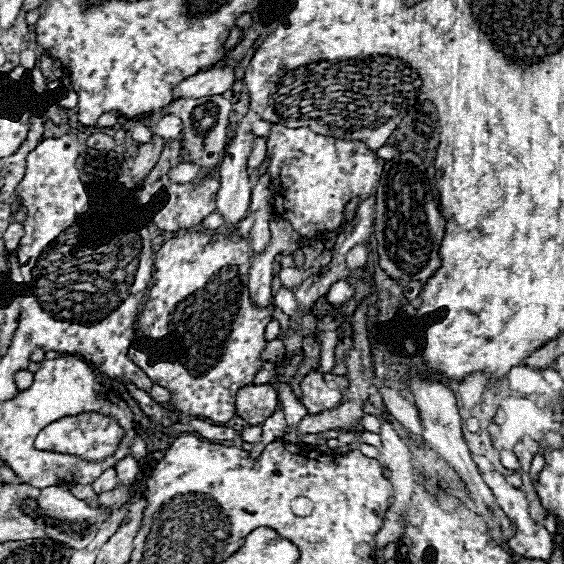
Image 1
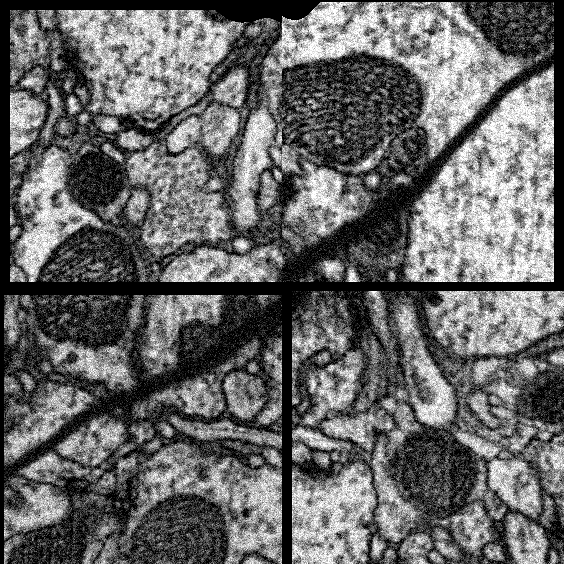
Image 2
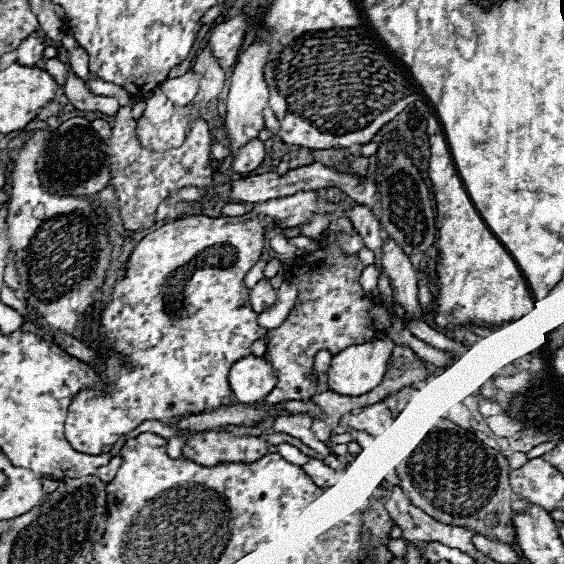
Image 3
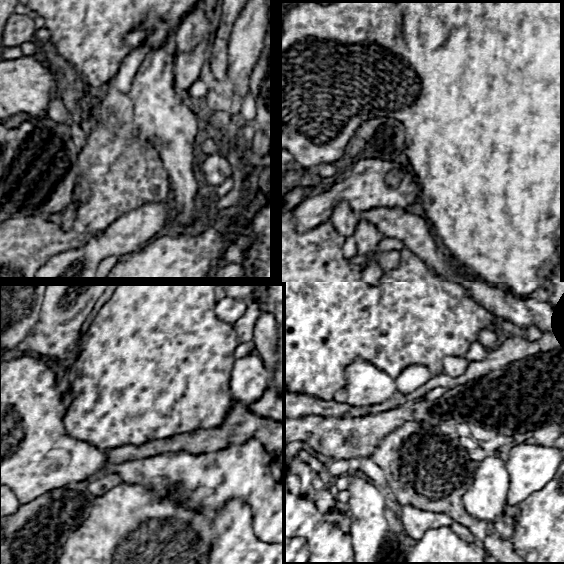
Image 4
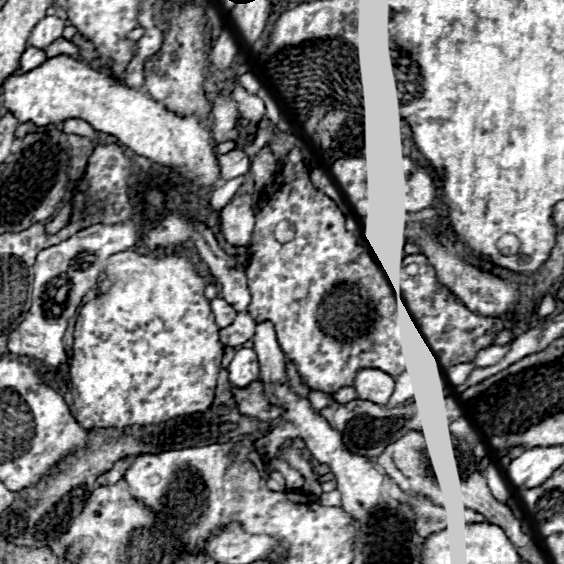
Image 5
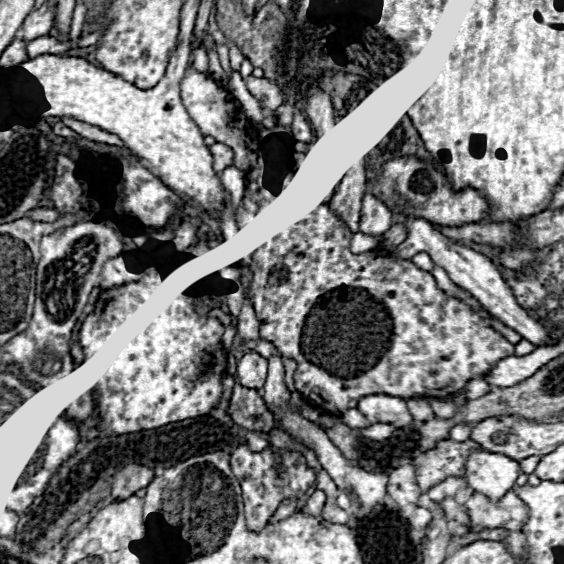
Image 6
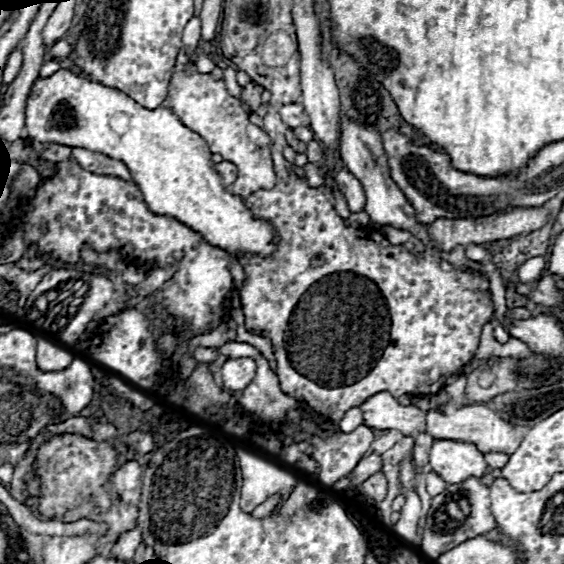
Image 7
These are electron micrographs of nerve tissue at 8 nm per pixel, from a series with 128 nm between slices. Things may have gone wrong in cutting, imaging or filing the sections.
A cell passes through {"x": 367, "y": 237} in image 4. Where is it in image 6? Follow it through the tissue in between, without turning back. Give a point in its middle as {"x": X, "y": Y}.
{"x": 376, "y": 219}

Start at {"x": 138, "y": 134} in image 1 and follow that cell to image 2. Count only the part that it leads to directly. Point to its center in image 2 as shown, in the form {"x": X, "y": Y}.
{"x": 131, "y": 140}

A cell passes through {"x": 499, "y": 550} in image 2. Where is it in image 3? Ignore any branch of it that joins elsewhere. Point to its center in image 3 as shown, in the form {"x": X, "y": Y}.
{"x": 498, "y": 552}

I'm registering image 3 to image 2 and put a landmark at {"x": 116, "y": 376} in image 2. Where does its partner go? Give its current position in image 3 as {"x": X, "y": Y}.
{"x": 96, "y": 334}

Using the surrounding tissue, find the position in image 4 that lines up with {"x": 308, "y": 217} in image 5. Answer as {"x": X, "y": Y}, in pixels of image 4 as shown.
{"x": 306, "y": 229}

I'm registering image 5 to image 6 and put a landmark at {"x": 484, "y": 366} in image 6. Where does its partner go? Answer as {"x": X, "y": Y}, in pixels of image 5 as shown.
{"x": 470, "y": 353}

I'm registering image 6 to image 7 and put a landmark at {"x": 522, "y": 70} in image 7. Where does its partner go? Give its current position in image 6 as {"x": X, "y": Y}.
{"x": 528, "y": 72}

